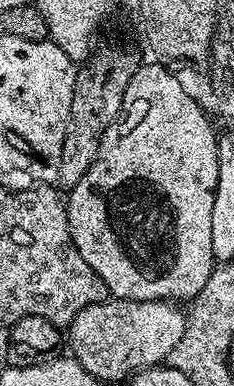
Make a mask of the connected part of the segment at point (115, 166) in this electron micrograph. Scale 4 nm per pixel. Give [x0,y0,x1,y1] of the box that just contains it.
[66,63,218,303]

